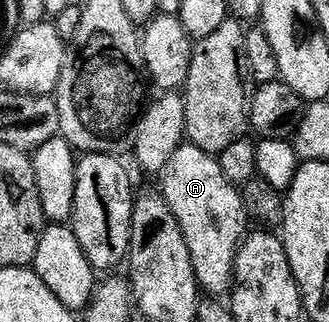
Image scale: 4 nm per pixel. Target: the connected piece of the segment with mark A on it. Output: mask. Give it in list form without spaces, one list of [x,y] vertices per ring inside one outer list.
[[[189,143],[180,144],[176,151],[172,151],[168,163],[164,163],[160,180],[162,198],[168,203],[172,215],[176,215],[180,231],[184,231],[184,243],[188,243],[192,267],[199,286],[210,295],[229,294],[234,283],[234,253],[237,252],[238,245],[248,229],[248,218],[246,209],[242,206],[239,186],[233,185],[228,175],[220,171],[220,163],[215,154],[206,153],[200,147]]]

